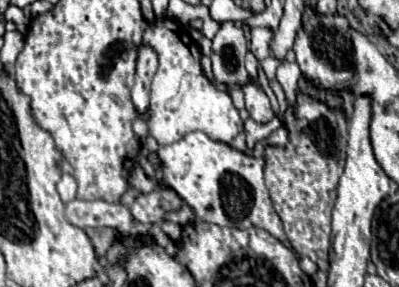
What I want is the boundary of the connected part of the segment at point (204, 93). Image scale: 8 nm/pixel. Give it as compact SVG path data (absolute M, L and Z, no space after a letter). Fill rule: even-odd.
M154 20L148 24L144 32L146 46L154 48L158 54L158 70L152 80L150 92L150 118L148 118L148 134L160 144L178 142L188 132L200 130L206 132L212 140L230 144L236 134L244 132L244 122L228 92L218 90L202 72L200 66L200 50L194 42L186 42L178 32L170 30L162 20Z

